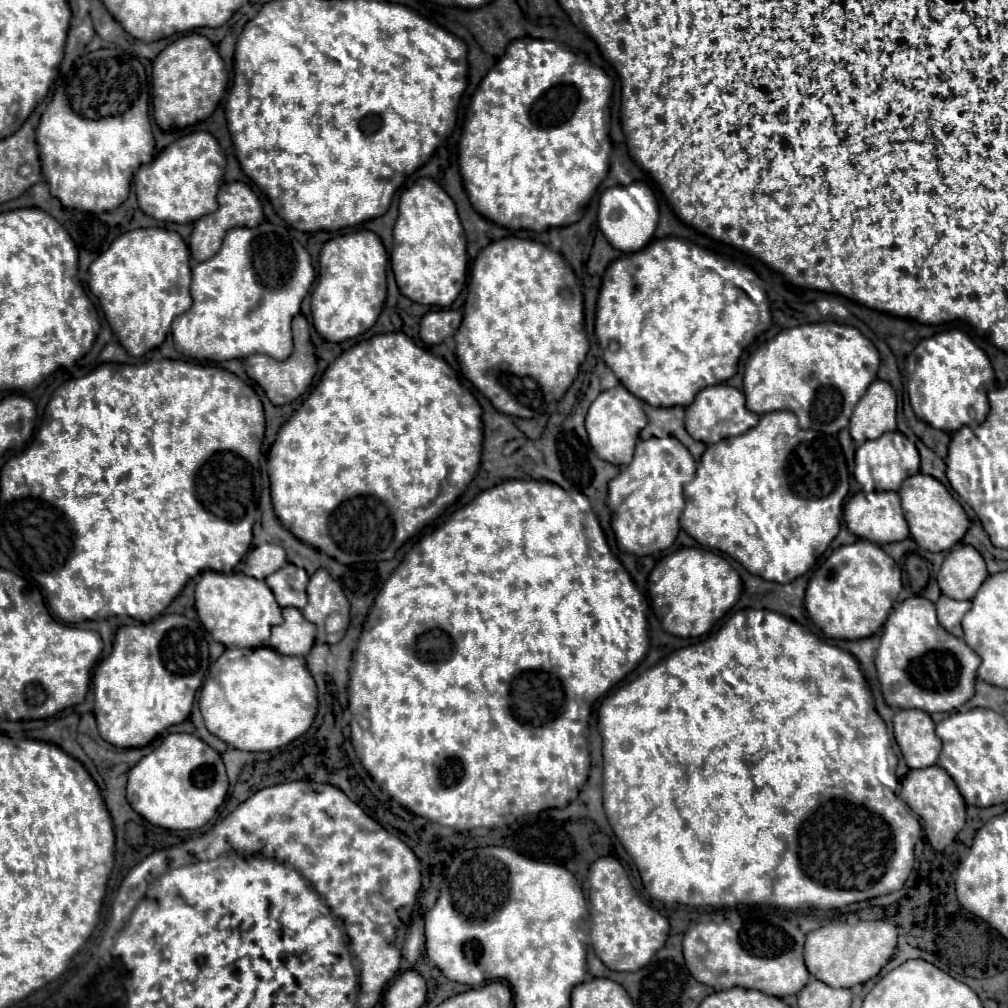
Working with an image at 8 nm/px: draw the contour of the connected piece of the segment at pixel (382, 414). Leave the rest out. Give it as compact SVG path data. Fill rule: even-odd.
M403 332L391 334L377 334L369 340L357 342L353 348L345 350L321 376L319 383L311 390L307 400L301 408L279 428L277 440L273 442L267 458L267 472L269 472L270 494L277 518L281 524L297 536L305 544L313 544L313 548L325 552L327 556L335 558L341 564L355 564L355 562L379 562L391 560L395 552L411 537L423 530L427 522L437 518L441 510L453 504L469 486L473 476L479 470L483 431L481 421L481 406L475 396L463 388L457 380L455 370L439 356L431 354L425 348L419 348L409 336Z

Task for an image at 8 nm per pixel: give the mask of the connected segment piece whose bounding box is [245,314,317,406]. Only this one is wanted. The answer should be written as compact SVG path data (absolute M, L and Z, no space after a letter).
M297 314L293 318L293 324L295 324L295 350L293 354L283 360L283 362L277 362L265 354L253 354L249 358L245 358L245 372L251 380L255 380L267 394L267 398L275 404L275 406L281 406L281 404L289 404L293 400L297 400L301 394L307 392L315 372L317 372L317 360L315 360L315 354L313 354L313 344L311 344L311 338L309 338L309 324L305 320L303 314Z

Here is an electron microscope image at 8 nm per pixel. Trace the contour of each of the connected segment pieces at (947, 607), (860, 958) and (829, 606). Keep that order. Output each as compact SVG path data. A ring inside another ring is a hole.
M941 596L935 606L937 606L939 624L941 624L951 636L965 640L965 632L963 632L963 626L961 626L961 620L963 620L965 612L971 608L971 602L969 602L969 600L959 602L959 600Z
M885 920L859 922L857 926L827 924L807 934L803 960L807 964L807 970L827 986L853 988L855 984L865 984L867 980L875 978L881 972L881 968L889 962L895 946L897 946L897 926Z
M857 540L855 544L833 550L833 554L817 568L805 592L805 608L813 624L821 628L827 638L859 640L881 630L899 590L901 570L895 560L873 542Z

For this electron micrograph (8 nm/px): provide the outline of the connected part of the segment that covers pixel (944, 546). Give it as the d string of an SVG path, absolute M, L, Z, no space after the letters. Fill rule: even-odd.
M915 474L903 482L903 488L899 490L903 514L909 524L911 538L929 552L945 552L951 550L955 544L961 542L965 532L969 530L969 518L963 510L963 506L949 494L949 490L933 476Z

